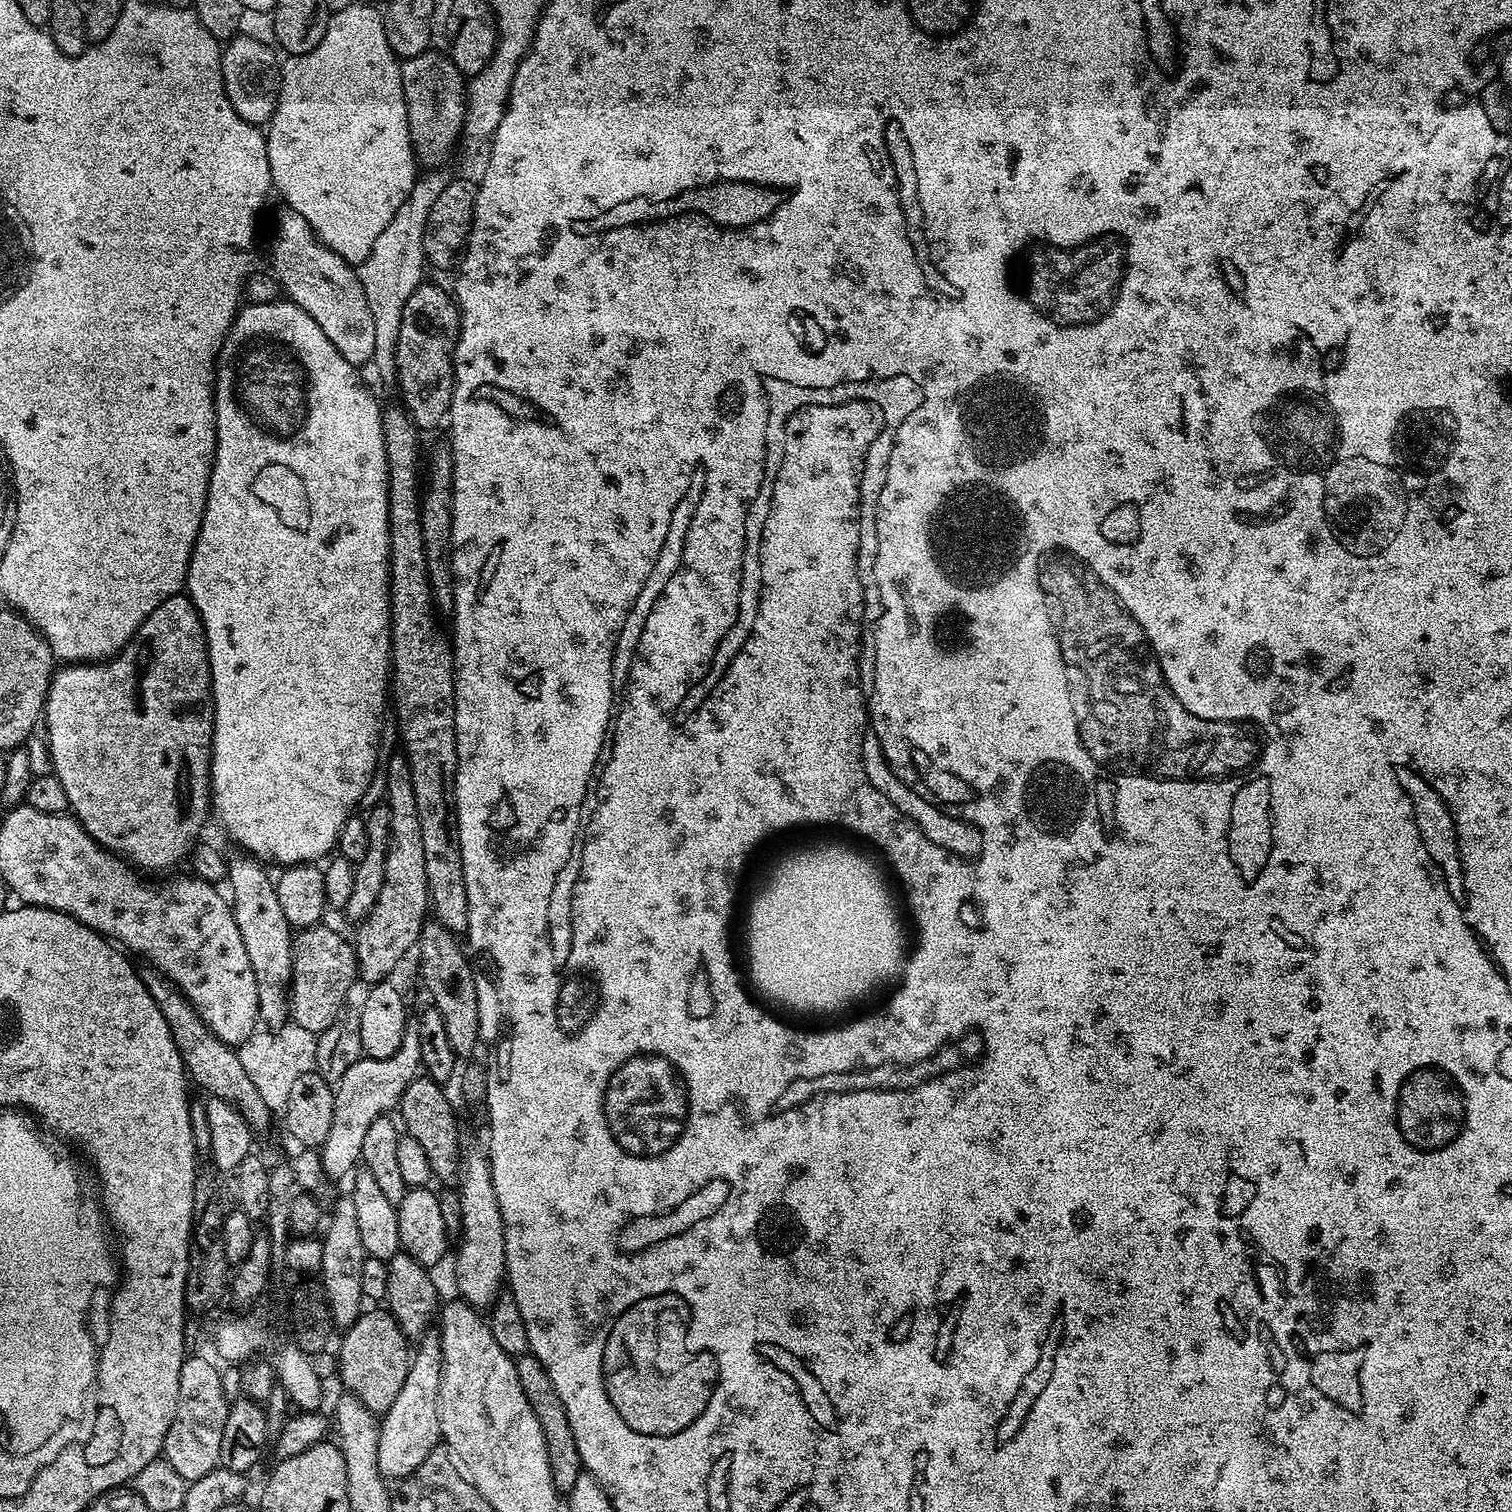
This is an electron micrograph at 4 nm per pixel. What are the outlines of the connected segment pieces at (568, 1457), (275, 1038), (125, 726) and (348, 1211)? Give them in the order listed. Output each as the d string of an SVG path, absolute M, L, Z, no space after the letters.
M534 1355L515 1357L518 1370L518 1382L522 1382L522 1390L530 1402L530 1410L534 1410L534 1418L538 1418L538 1426L542 1426L542 1438L546 1442L546 1458L550 1462L550 1478L554 1482L557 1493L567 1494L574 1490L574 1482L582 1474L578 1442L574 1442L574 1430L570 1430L570 1418L566 1418L566 1406L562 1406L562 1398L558 1398L558 1390L554 1390L554 1382L550 1382L550 1374L546 1374L546 1366L538 1362Z
M289 1022L275 1030L257 1030L250 1038L246 1038L246 1042L239 1044L238 1051L242 1067L246 1070L246 1074L250 1074L250 1082L254 1082L258 1094L262 1094L262 1102L266 1102L266 1106L273 1114L283 1113L287 1109L290 1102L290 1090L294 1090L294 1082L298 1082L302 1074L315 1069L317 1039L317 1033L302 1030L302 1026Z
M187 594L179 596L171 596L166 598L166 602L162 602L162 606L158 606L158 610L154 610L154 614L150 614L146 618L146 622L142 622L142 626L132 636L131 642L127 644L116 656L107 662L68 662L63 666L57 667L52 673L52 678L48 682L48 695L44 697L44 711L42 713L42 724L48 727L46 731L47 752L51 756L51 771L58 778L58 782L62 782L62 787L66 790L66 798L71 815L79 820L80 825L89 832L92 837L100 843L100 847L107 848L110 852L115 852L117 856L132 861L135 867L145 870L144 867L152 872L164 872L167 868L172 868L180 859L187 857L193 851L194 845L201 839L200 831L204 828L208 816L210 820L210 785L212 782L212 671L210 670L210 662L208 661L208 639L204 637L204 624L200 621L198 610L192 604L192 600Z
M350 1198L337 1202L336 1213L328 1224L328 1233L322 1236L321 1250L322 1264L318 1276L326 1290L332 1322L337 1329L347 1330L358 1319L365 1303L362 1294L362 1262L366 1259L366 1253L362 1246L362 1234L358 1234L354 1202Z

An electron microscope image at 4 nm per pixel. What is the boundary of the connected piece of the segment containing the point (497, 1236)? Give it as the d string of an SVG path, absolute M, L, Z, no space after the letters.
M483 1151L463 1153L458 1191L462 1202L462 1214L458 1233L460 1249L456 1252L456 1288L460 1291L457 1293L473 1308L488 1310L500 1295L506 1280L506 1242L498 1198L494 1194L492 1167Z

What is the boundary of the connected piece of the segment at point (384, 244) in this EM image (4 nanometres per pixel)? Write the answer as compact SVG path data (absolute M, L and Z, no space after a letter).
M428 172L414 182L406 202L398 206L394 218L390 218L386 230L378 234L370 254L356 268L358 278L362 282L362 290L366 294L366 302L370 306L370 314L374 318L374 354L365 364L359 365L360 381L365 388L377 398L393 395L397 387L396 347L398 346L399 327L402 324L403 307L414 290L425 283L424 268L424 235L426 234L426 218L430 214L430 206L438 199L438 194L446 190L449 177L435 176Z

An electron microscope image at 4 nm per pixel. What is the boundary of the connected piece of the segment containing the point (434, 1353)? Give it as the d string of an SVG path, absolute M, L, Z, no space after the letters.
M429 1330L419 1337L408 1361L406 1382L394 1398L394 1406L382 1414L378 1434L378 1470L389 1481L400 1482L411 1477L441 1443L438 1422L438 1394L442 1378L442 1346L439 1335Z

